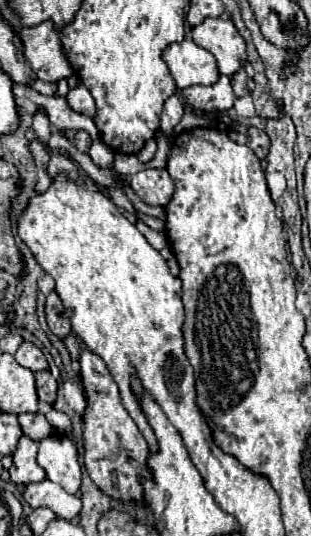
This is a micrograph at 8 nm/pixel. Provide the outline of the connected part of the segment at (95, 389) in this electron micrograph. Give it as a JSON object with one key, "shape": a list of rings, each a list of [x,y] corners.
{"shape":[[[91,351],[81,353],[81,379],[87,391],[87,411],[83,417],[83,437],[85,437],[85,467],[93,483],[105,495],[119,501],[143,501],[141,479],[151,479],[151,469],[147,467],[149,447],[139,433],[135,421],[125,411],[119,389],[105,367],[103,359]]]}

